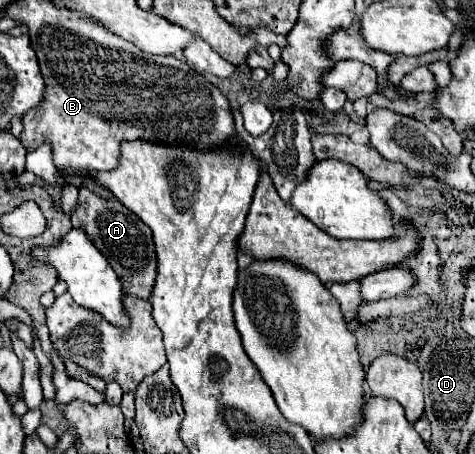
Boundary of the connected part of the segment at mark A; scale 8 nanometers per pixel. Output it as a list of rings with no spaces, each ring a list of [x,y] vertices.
[[[79,189],[79,205],[71,215],[73,227],[81,227],[87,237],[101,249],[115,273],[121,277],[123,291],[141,299],[149,299],[157,275],[157,257],[151,229],[117,199],[103,199],[91,189]]]

